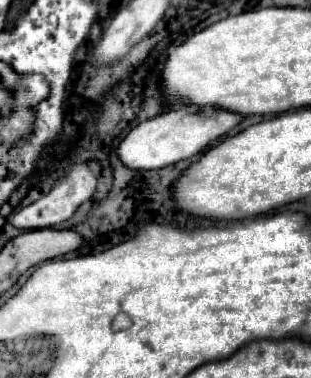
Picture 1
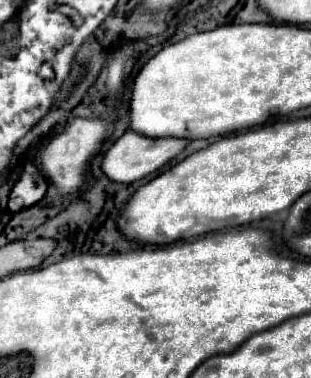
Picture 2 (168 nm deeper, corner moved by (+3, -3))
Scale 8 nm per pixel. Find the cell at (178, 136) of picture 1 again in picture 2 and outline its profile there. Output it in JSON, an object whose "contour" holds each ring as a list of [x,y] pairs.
{"contour":[[[132,130],[124,132],[104,154],[102,158],[102,172],[112,180],[112,182],[136,182],[156,170],[160,170],[168,160],[172,160],[178,152],[184,150],[188,140],[178,140],[178,138],[146,138],[142,134],[134,134]]]}

